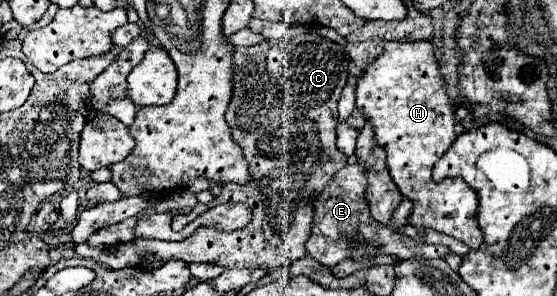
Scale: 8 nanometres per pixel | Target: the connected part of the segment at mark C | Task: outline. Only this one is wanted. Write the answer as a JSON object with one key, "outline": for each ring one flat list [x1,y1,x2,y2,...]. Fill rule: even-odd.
{"outline":[[300,34,300,36,292,36,292,38,286,38,286,46,290,46,290,54,286,54,286,58,234,58,234,70,232,70,232,84,234,84,234,94,230,98,230,104,228,104,228,110,226,110,226,124,230,126,230,132,234,136,234,142,242,148,242,154,248,162,248,170,250,170,250,176,252,180,248,184,224,184,222,186,222,194,218,198,214,198,208,208,214,208,222,202,244,202,246,206,252,208,252,222,244,228,244,230,236,230,236,232,218,232,218,230,198,230,194,236,190,236,188,240,182,240,182,242,162,242,162,240,150,240,150,238,134,238,132,242,126,242,126,244,114,244,114,246,90,246,86,242,82,244,76,244,74,246,74,252,82,258,92,258,96,262,100,262,102,266,110,268,110,270,122,270,122,268,128,268,128,266,140,266,144,258,150,258,150,256,156,256,158,260,170,260,170,258,178,258,182,262,212,262,212,264,218,264,222,268,264,268,268,272,276,270,276,268,282,268,282,266,290,266,292,262,300,260,306,256,306,240,310,236,310,230,312,230,312,218,314,218,314,208,310,206,312,204,312,196,316,196,328,182,330,178,346,166,346,156,336,148,336,124,338,124,338,100,340,100,340,94,342,94,342,88,346,86,346,80,348,80,348,68,350,68,350,60,348,60,348,54,344,52,344,46,324,38,324,36,318,36,318,34]]}

